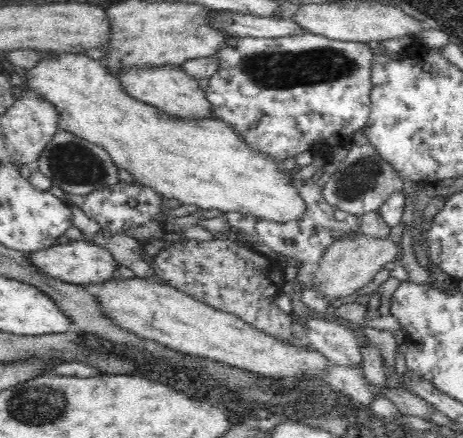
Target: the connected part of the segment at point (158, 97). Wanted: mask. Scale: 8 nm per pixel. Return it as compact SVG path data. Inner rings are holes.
M163 66L155 69L134 69L126 71L122 67L123 73L118 76L125 86L125 89L134 98L147 102L158 110L182 119L199 123L214 117L213 106L206 96L205 90L200 88L198 81L188 77L180 67Z

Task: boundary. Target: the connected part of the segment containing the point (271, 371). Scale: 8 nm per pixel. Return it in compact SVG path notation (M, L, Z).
M138 276L118 280L110 278L91 284L96 286L96 292L90 296L94 297L94 301L98 303L98 311L106 319L124 332L134 334L136 338L162 345L176 353L218 361L245 372L262 374L264 378L297 374L316 375L328 361L317 351L299 352L312 350L305 341L296 347L287 344L281 346L281 342L247 325L238 317L220 312L169 284Z

